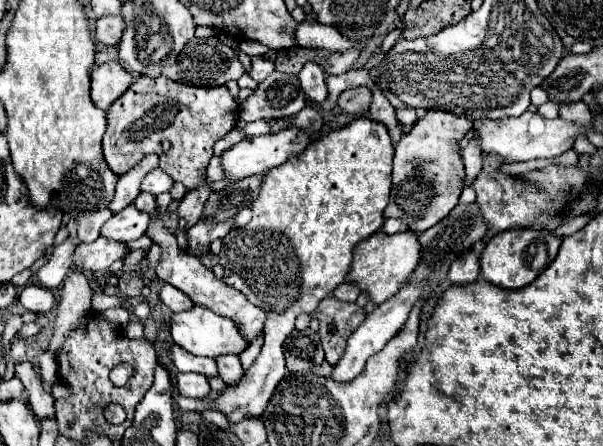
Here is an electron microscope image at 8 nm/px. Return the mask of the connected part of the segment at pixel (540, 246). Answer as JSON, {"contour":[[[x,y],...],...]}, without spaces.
{"contour":[[[520,228],[520,230],[506,230],[498,236],[492,236],[480,256],[480,280],[486,280],[498,288],[518,290],[534,282],[546,266],[556,258],[560,248],[560,240],[552,236],[548,230],[534,230],[534,228]]]}

